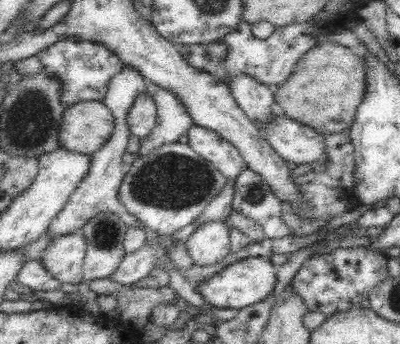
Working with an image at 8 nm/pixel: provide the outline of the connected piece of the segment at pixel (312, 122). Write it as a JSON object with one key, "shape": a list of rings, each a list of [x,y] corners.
{"shape":[[[321,42],[298,58],[290,75],[277,85],[273,98],[281,113],[322,134],[339,132],[350,126],[364,92],[363,60],[349,48]]]}

